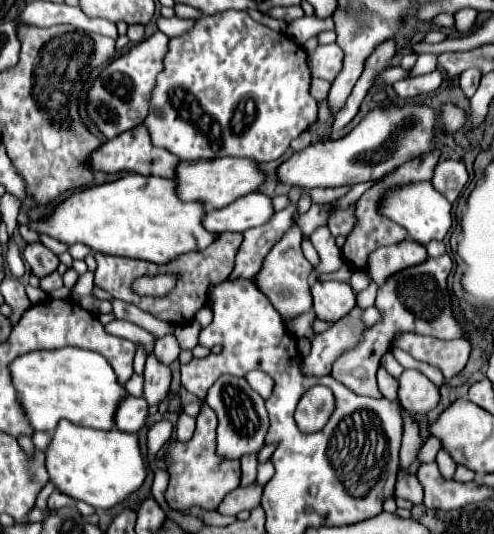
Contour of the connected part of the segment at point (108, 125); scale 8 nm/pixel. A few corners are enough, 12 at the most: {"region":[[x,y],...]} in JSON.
{"region":[[168,37],[116,57],[92,81],[86,113],[106,139],[148,113]]}

